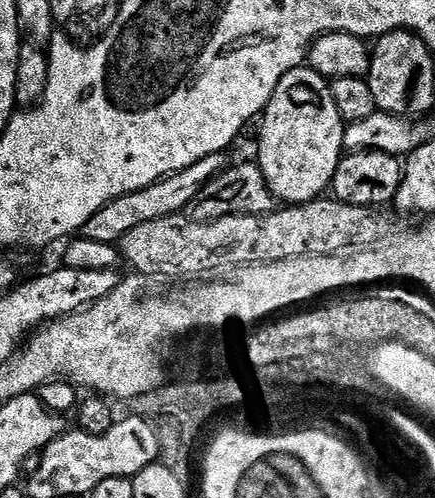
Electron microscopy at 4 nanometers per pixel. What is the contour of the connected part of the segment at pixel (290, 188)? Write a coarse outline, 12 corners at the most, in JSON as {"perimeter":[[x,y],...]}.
{"perimeter":[[302,65],[260,116],[274,200],[333,186],[345,128],[330,80]]}

